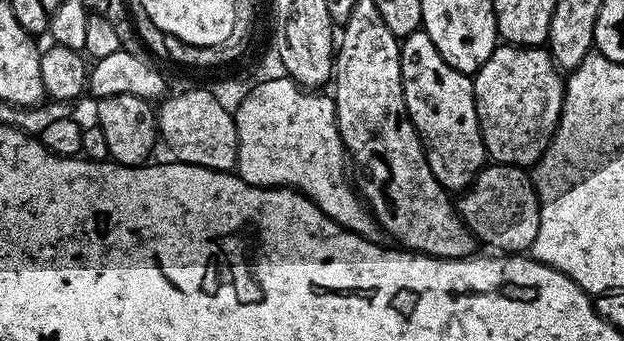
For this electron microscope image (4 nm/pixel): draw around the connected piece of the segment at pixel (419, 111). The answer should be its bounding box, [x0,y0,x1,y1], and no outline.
[399,29,489,193]

